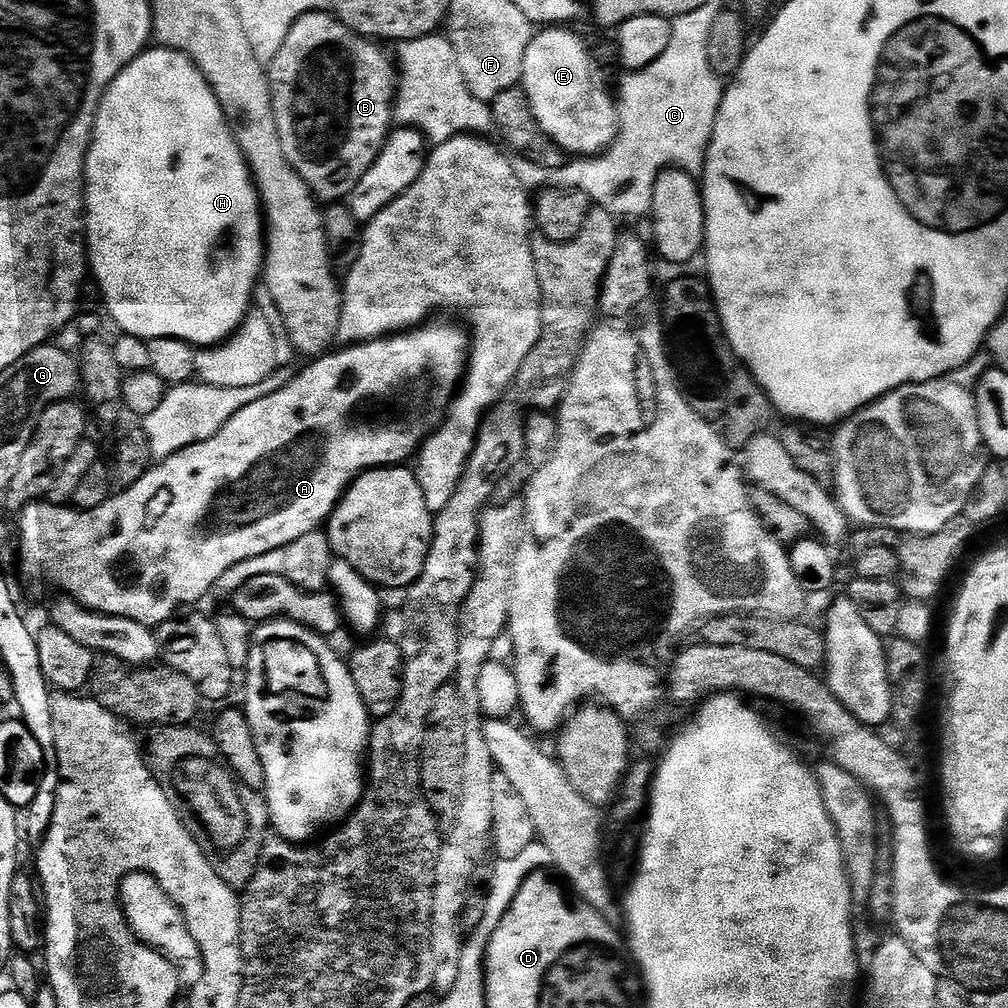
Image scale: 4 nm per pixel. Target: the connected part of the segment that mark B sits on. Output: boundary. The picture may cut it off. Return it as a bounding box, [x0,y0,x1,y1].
[267,11,398,202]

